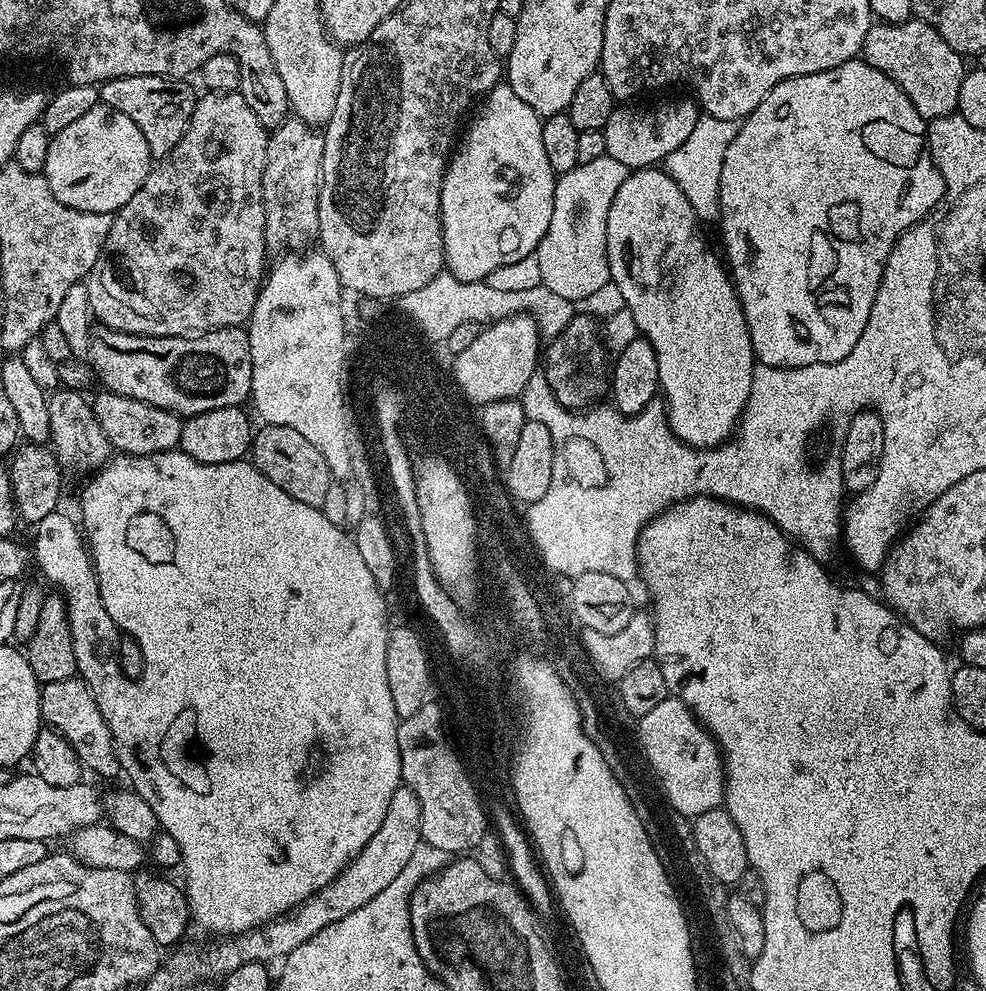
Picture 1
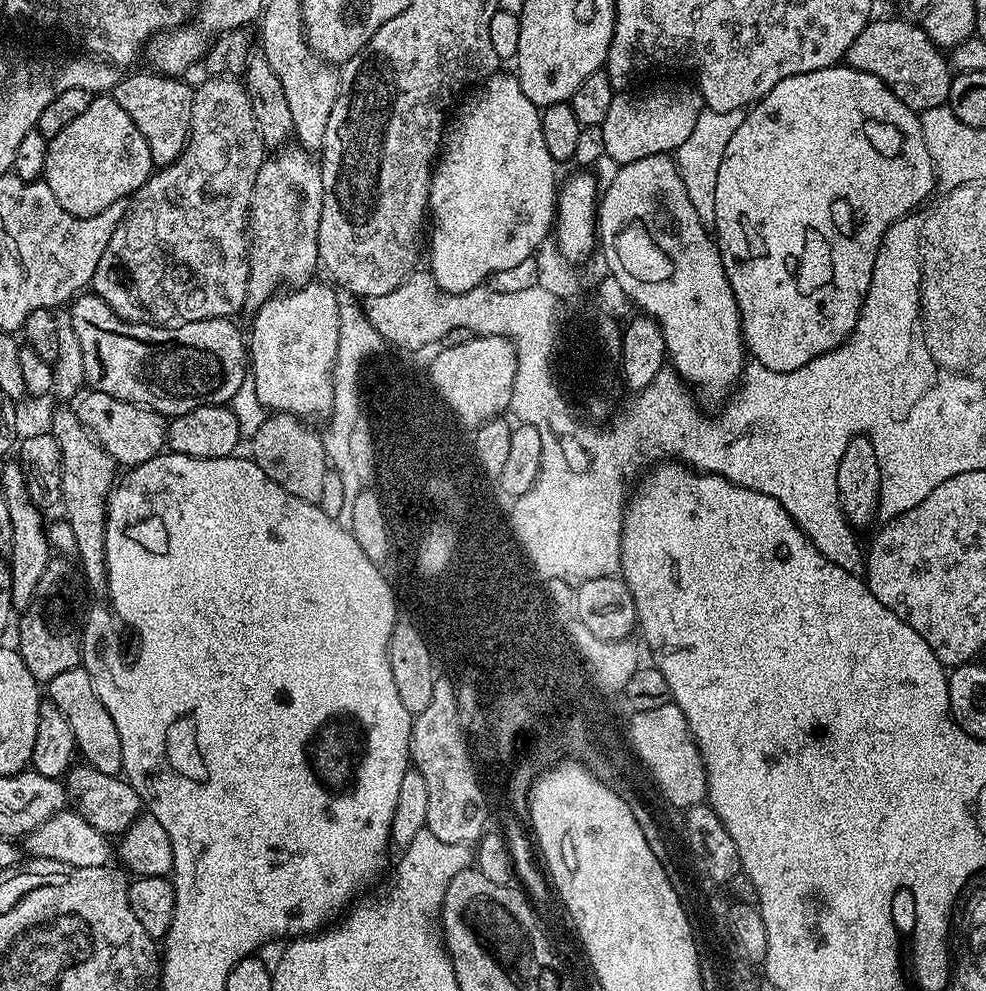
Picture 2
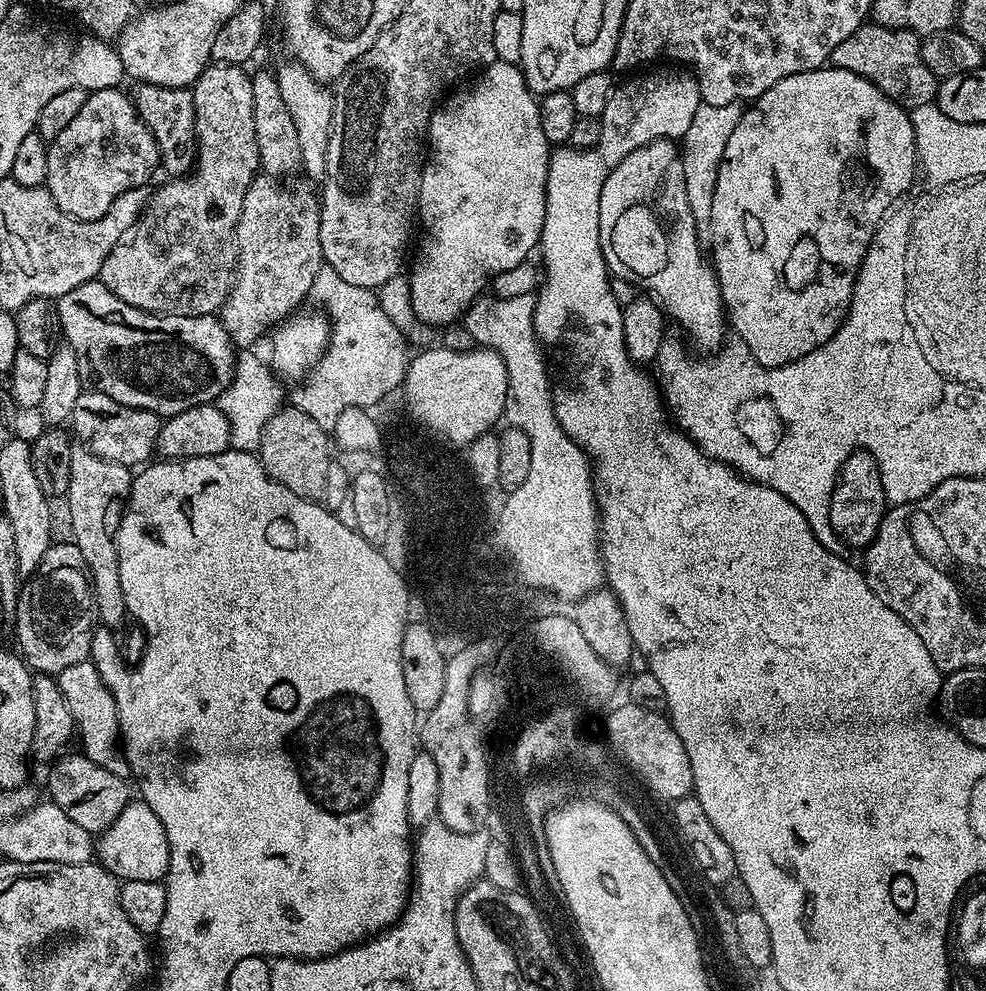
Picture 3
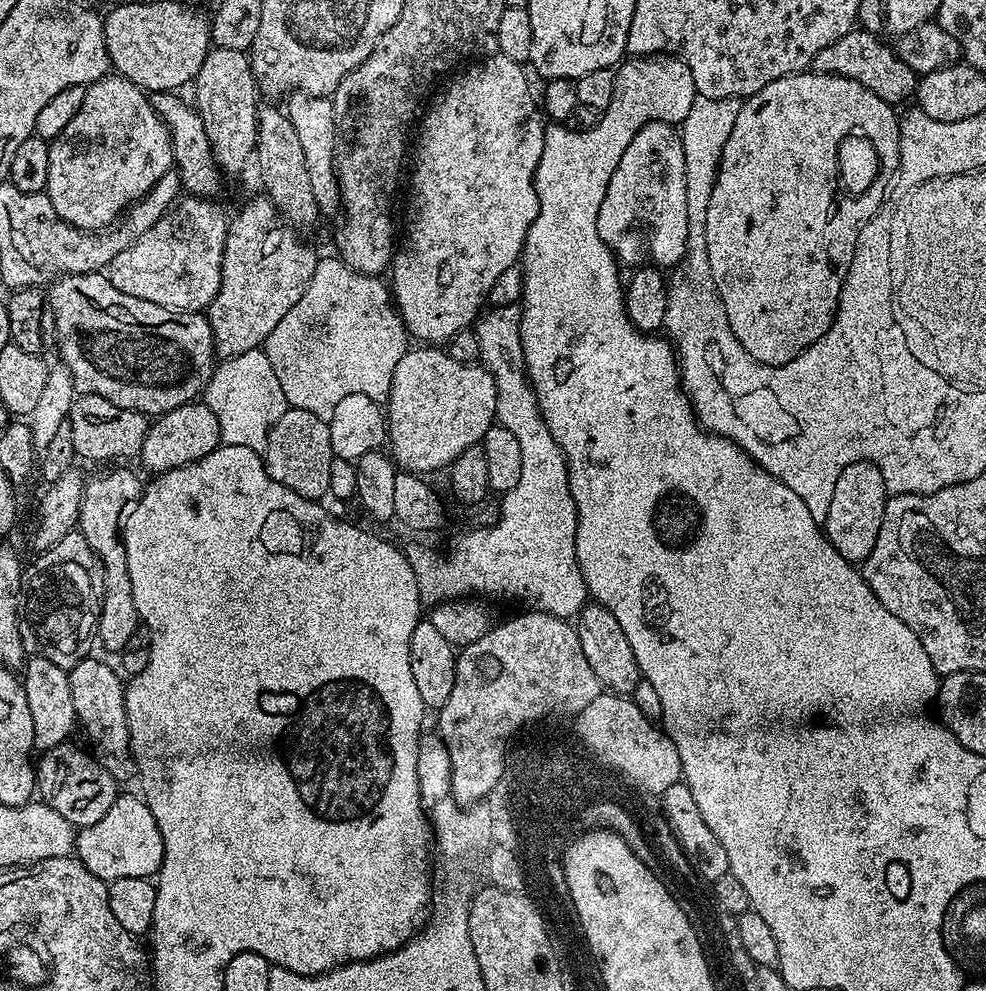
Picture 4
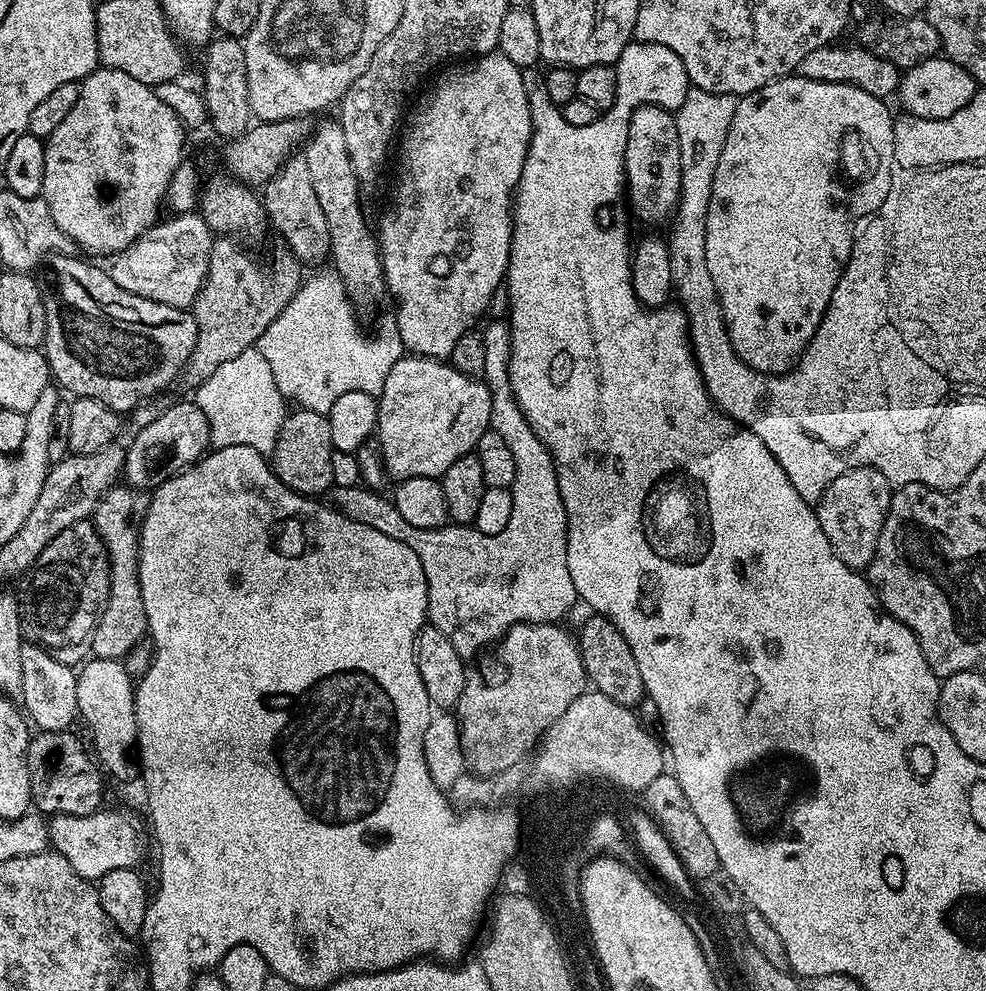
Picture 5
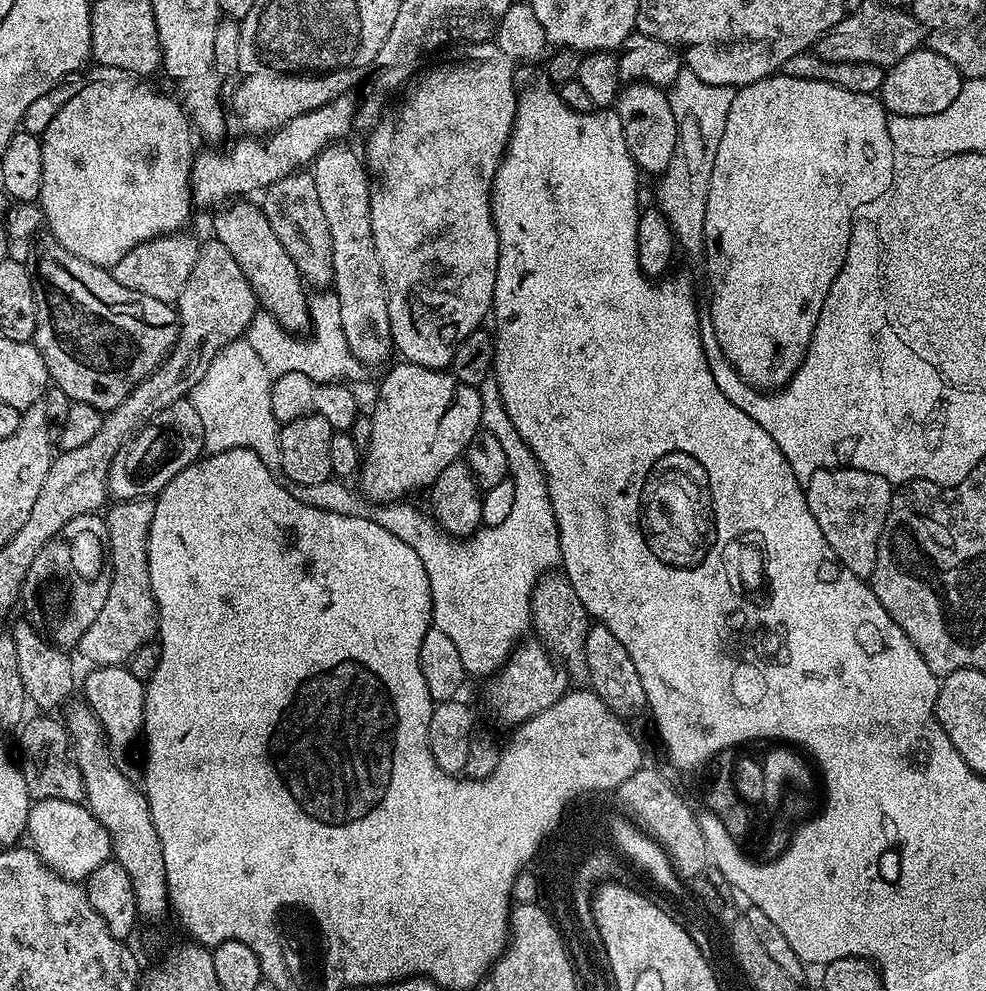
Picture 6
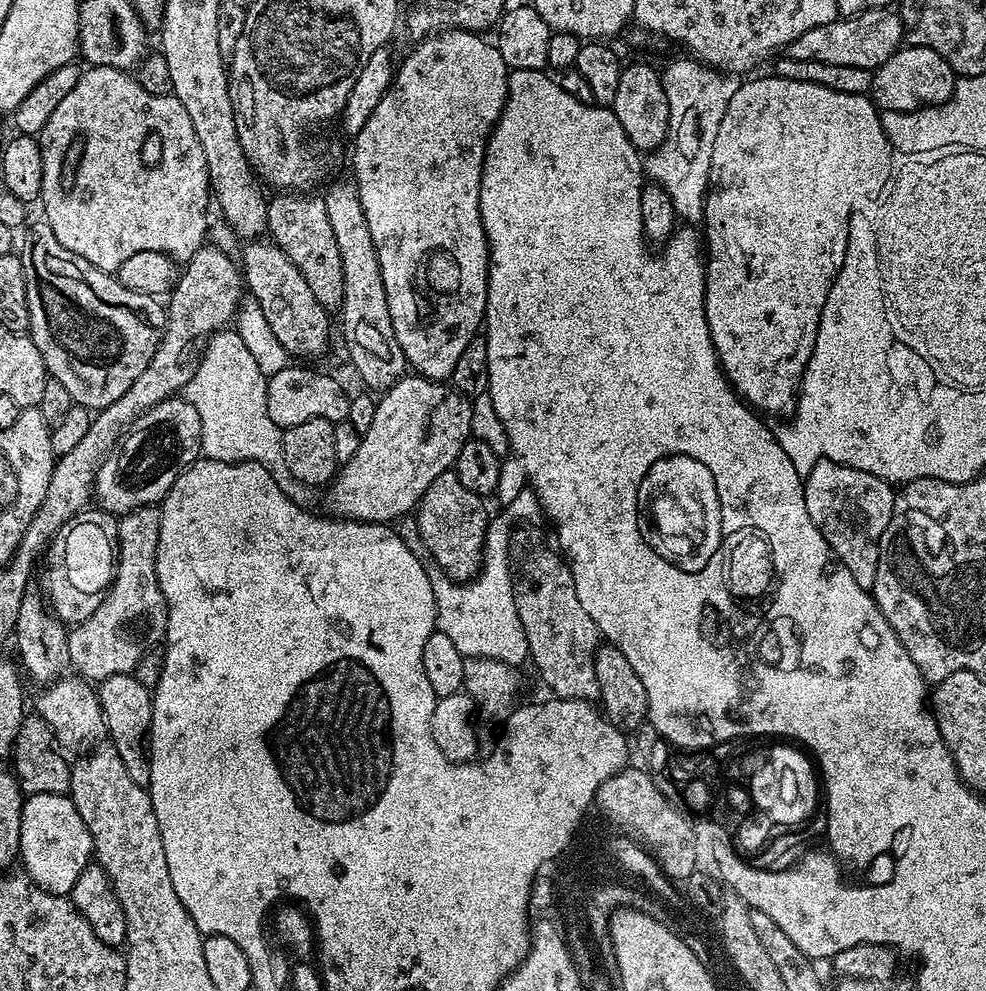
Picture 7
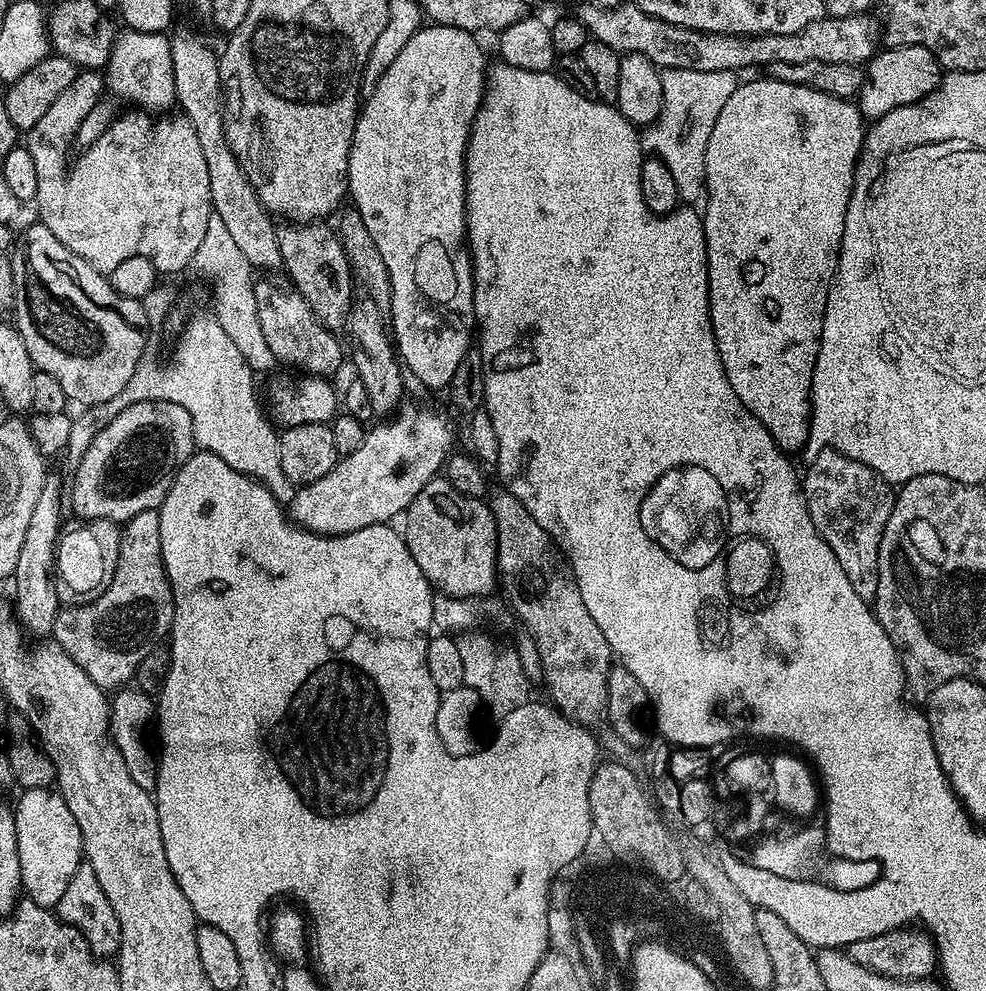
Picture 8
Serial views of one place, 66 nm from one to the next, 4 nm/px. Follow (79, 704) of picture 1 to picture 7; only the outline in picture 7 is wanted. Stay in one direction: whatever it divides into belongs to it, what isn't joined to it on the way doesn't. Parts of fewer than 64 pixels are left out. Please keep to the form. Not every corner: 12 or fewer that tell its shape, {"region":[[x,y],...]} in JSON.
{"region":[[136,674],[99,681],[108,736],[147,788],[152,692]]}

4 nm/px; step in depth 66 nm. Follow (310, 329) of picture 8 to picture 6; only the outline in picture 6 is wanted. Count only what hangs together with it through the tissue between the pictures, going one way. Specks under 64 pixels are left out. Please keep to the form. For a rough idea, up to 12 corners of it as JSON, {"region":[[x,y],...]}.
{"region":[[233,199],[212,220],[259,307],[307,333],[309,293],[263,207]]}

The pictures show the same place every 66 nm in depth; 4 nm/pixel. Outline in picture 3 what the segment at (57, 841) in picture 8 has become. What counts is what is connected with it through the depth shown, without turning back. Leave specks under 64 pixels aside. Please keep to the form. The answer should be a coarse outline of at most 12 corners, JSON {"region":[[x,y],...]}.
{"region":[[144,801],[97,837],[97,861],[121,881],[167,877],[169,839]]}

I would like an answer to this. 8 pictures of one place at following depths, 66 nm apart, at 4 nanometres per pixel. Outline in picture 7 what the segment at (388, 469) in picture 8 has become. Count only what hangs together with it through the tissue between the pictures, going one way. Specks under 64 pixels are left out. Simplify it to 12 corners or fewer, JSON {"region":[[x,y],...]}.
{"region":[[405,374],[327,485],[333,517],[413,511],[472,436],[472,400]]}

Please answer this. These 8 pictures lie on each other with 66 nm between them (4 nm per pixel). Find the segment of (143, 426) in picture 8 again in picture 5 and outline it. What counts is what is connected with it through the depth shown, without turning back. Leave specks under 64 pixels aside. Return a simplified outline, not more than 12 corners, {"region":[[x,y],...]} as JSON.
{"region":[[194,402],[169,403],[124,454],[131,487],[155,490],[210,448]]}

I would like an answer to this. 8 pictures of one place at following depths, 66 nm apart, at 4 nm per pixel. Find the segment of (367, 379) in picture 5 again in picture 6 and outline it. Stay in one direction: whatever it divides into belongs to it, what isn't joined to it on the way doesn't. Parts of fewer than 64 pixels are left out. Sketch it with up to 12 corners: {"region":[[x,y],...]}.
{"region":[[335,291],[310,300],[307,338],[260,310],[248,345],[274,378],[353,382]]}

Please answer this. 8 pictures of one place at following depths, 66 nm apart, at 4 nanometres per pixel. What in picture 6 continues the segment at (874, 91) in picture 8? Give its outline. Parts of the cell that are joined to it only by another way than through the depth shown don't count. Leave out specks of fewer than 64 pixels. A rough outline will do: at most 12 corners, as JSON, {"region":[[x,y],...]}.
{"region":[[921,46],[884,73],[878,99],[893,116],[938,114],[960,71]]}

